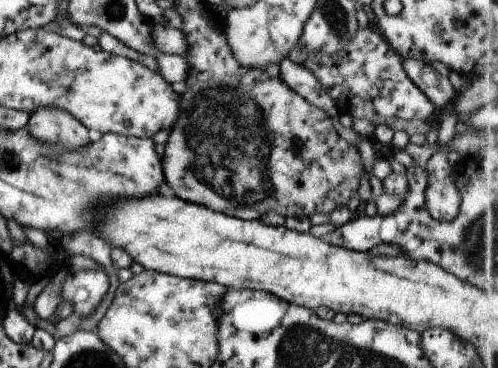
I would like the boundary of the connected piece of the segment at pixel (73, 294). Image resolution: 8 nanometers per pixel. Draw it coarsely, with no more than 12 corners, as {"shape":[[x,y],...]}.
{"shape":[[78,271],[62,301],[91,315],[110,288],[104,271]]}

